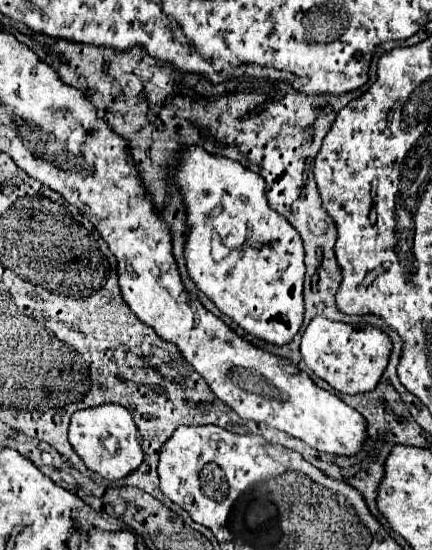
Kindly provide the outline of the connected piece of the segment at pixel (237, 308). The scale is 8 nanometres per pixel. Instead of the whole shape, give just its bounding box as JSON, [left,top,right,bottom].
[166,146,304,346]

